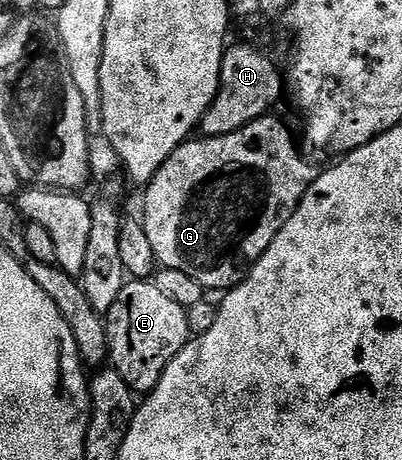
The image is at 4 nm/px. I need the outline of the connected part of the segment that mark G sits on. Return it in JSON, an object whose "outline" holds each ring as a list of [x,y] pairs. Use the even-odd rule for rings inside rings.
{"outline":[[[267,113],[261,115],[256,121],[244,125],[244,129],[236,129],[234,133],[191,137],[186,142],[181,143],[172,153],[172,157],[168,157],[168,161],[164,161],[164,165],[152,177],[152,181],[145,184],[146,200],[142,203],[140,222],[146,231],[148,241],[152,241],[154,258],[163,268],[171,267],[180,273],[188,273],[188,277],[200,281],[203,289],[215,287],[218,293],[222,293],[231,287],[237,287],[239,283],[245,280],[250,268],[254,266],[254,262],[265,253],[268,245],[272,245],[276,233],[280,233],[280,229],[284,229],[284,225],[290,220],[295,209],[298,208],[298,202],[304,197],[304,193],[309,187],[313,185],[315,178],[316,171],[313,171],[306,164],[306,159],[302,156],[301,149],[294,144],[294,137],[289,129],[274,116],[274,113]]]}

